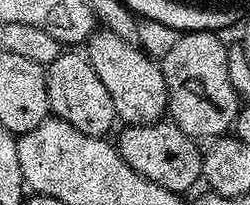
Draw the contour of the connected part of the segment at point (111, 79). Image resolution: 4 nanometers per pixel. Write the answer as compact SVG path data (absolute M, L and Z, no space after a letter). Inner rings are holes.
M105 29L92 34L85 43L85 56L113 99L116 119L129 126L157 122L167 114L167 89L160 63L142 54L139 48Z

